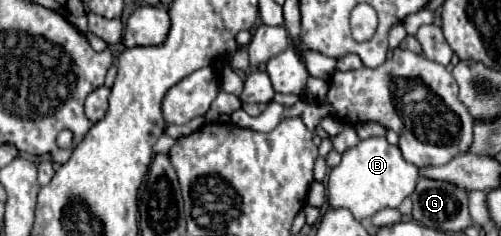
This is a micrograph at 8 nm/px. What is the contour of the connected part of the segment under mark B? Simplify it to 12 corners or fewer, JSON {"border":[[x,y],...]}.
{"border":[[373,136],[327,180],[331,208],[357,220],[397,208],[419,168]]}

